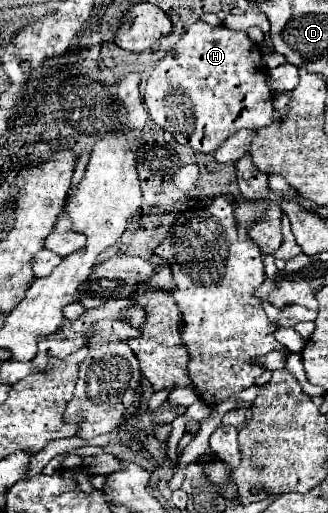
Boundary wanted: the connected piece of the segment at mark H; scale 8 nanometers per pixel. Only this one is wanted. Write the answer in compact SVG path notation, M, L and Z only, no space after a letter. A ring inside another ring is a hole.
M202 20L192 24L188 32L168 50L166 58L152 70L146 82L144 96L150 118L164 130L168 130L176 142L194 148L196 152L214 154L216 148L242 128L266 128L274 116L274 94L266 82L266 68L262 64L262 52L250 42L246 32L228 30L224 26L210 26Z

